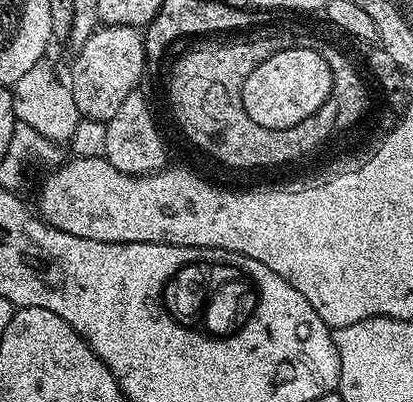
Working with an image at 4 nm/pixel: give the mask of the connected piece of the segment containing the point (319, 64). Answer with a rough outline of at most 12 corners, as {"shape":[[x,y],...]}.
{"shape":[[311,48],[261,61],[243,111],[289,129],[331,98],[331,70]]}

